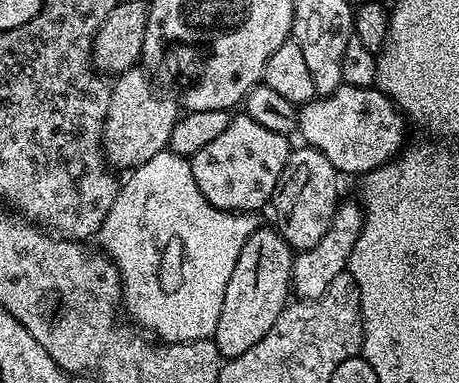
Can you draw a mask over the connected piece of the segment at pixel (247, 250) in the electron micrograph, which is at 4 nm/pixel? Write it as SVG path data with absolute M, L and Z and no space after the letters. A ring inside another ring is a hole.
M259 227L246 240L240 251L240 259L236 259L232 279L228 279L228 291L224 291L224 308L220 311L220 323L216 323L212 338L223 358L233 359L244 355L248 347L260 343L260 339L264 339L264 335L272 331L272 323L280 319L292 297L290 276L294 254L295 250L274 227Z

